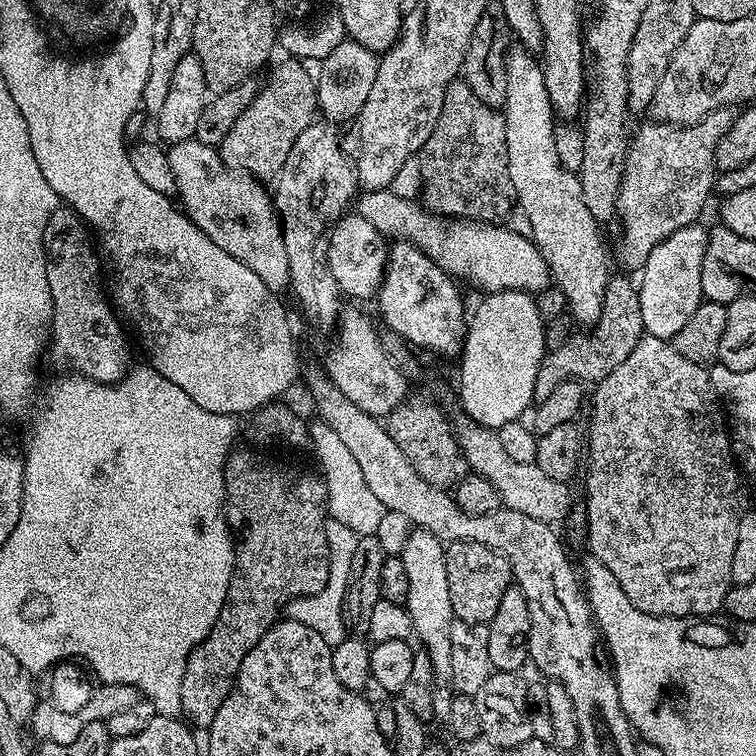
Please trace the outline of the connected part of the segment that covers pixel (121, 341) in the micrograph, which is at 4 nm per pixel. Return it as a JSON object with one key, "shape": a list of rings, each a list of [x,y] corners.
{"shape":[[[57,206],[46,222],[44,231],[44,257],[46,258],[46,280],[50,282],[52,295],[52,327],[50,329],[50,352],[52,360],[60,370],[71,370],[100,384],[115,384],[129,371],[128,340],[124,337],[125,325],[114,311],[106,292],[100,289],[102,261],[90,239],[90,229],[80,215],[67,206]]]}

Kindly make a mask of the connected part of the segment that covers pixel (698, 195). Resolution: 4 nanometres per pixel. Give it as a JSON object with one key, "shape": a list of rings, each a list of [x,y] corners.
{"shape":[[[720,108],[717,112],[712,112],[710,115],[708,115],[706,118],[702,118],[700,121],[698,121],[696,124],[686,124],[683,126],[677,126],[675,124],[666,124],[663,122],[651,122],[652,124],[644,124],[641,126],[640,129],[633,131],[631,133],[630,139],[628,141],[628,153],[626,154],[626,158],[624,159],[624,174],[622,178],[622,182],[620,183],[620,197],[618,198],[617,202],[617,211],[618,211],[618,221],[620,220],[620,241],[616,244],[616,256],[618,259],[620,259],[620,264],[624,268],[636,268],[636,270],[643,269],[644,263],[646,262],[646,258],[650,258],[650,250],[654,250],[654,246],[658,246],[662,242],[666,242],[666,238],[670,238],[670,234],[674,234],[676,230],[682,230],[686,226],[690,226],[691,224],[697,223],[701,219],[700,217],[700,211],[704,208],[704,203],[708,200],[708,195],[711,194],[712,188],[714,192],[714,185],[717,183],[718,180],[718,169],[716,167],[716,151],[718,150],[718,146],[720,145],[720,139],[724,135],[728,133],[730,130],[730,126],[732,125],[732,121],[734,119],[733,113],[731,113],[728,108]]]}

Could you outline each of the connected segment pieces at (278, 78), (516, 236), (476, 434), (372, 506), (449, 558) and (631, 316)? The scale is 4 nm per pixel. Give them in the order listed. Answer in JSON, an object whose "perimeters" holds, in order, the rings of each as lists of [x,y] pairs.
{"perimeters":[[[[284,58],[284,61],[273,70],[268,76],[268,85],[261,87],[257,91],[255,98],[242,110],[238,117],[238,122],[230,126],[230,134],[222,138],[218,146],[218,151],[222,162],[227,168],[243,170],[250,176],[255,176],[261,182],[271,181],[279,176],[282,166],[286,162],[286,154],[290,154],[290,146],[294,146],[294,141],[306,126],[314,123],[318,116],[318,105],[316,103],[316,80],[307,72],[305,65],[295,58]]],[[[390,188],[363,191],[355,201],[354,212],[370,222],[381,235],[407,241],[427,254],[444,272],[468,280],[483,293],[510,289],[539,294],[549,287],[548,263],[536,243],[506,226],[463,218],[441,218],[437,213],[425,210],[419,201],[398,197]]],[[[471,426],[458,436],[458,443],[465,465],[469,464],[471,471],[477,476],[486,478],[498,490],[503,507],[518,510],[530,518],[538,518],[538,522],[555,525],[569,515],[574,507],[572,492],[569,485],[562,480],[549,478],[536,463],[515,461],[506,454],[500,441],[499,431],[489,430],[483,426]]],[[[323,422],[311,425],[310,448],[316,451],[316,456],[320,459],[319,471],[328,491],[329,517],[350,526],[350,530],[354,530],[360,537],[373,535],[378,530],[378,522],[385,509],[370,486],[366,486],[366,478],[362,478],[362,470],[358,462],[354,462],[354,454],[350,454],[349,448],[342,443],[342,438],[338,438],[338,434],[334,434],[334,430],[330,430],[330,426]]],[[[451,541],[444,549],[446,558],[446,583],[450,586],[452,615],[456,620],[467,624],[487,624],[498,611],[502,594],[513,587],[510,562],[498,550],[482,546],[482,542]]],[[[613,275],[606,286],[606,298],[602,314],[596,324],[591,325],[589,336],[573,336],[562,346],[545,351],[538,378],[534,382],[533,401],[539,402],[550,398],[558,386],[569,378],[581,382],[599,382],[606,378],[606,374],[618,370],[626,358],[630,358],[630,350],[638,346],[638,342],[645,336],[642,322],[642,306],[640,305],[640,290],[635,283],[632,284],[624,276]]]]}

